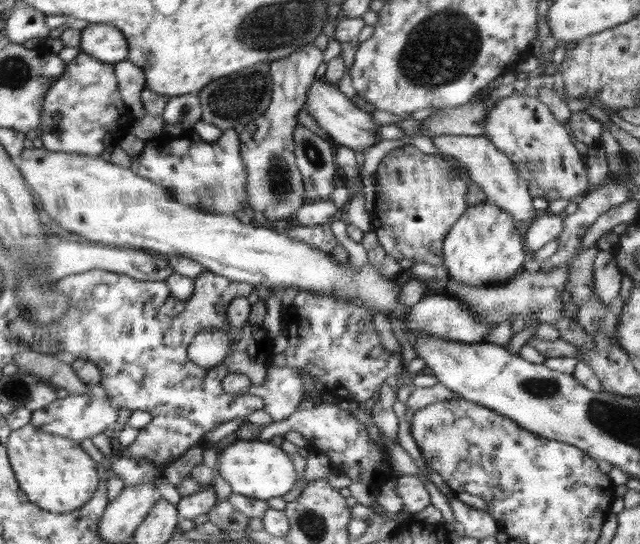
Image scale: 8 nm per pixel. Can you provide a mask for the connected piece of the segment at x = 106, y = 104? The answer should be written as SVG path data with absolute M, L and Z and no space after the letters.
M80 51L46 95L42 125L38 130L43 146L51 152L87 157L98 157L107 148L117 146L132 125L129 109L121 97L114 63L97 60Z

